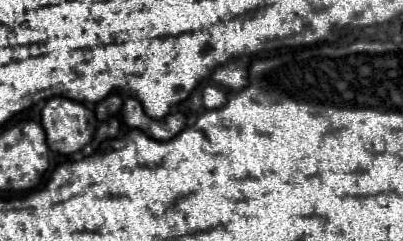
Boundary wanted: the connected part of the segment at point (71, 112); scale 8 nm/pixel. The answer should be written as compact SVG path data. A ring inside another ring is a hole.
M51 97L41 111L41 125L47 133L49 149L61 155L81 151L95 133L95 113L83 103Z

